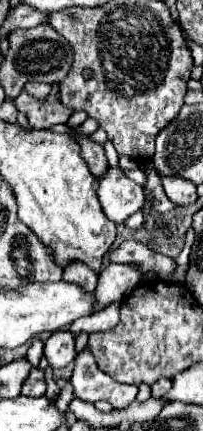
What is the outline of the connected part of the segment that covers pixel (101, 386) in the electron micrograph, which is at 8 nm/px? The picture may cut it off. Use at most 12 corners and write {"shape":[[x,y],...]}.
{"shape":[[87,348],[75,360],[75,398],[127,408],[137,386],[101,372]]}

